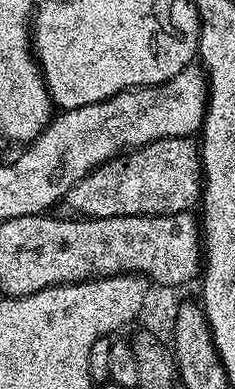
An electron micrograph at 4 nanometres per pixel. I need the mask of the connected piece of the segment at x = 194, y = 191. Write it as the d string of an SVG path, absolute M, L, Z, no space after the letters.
M187 136L166 138L150 142L141 148L131 149L115 160L107 160L100 168L72 186L66 204L80 218L114 218L115 216L169 216L179 212L192 212L201 203L204 170L200 167L200 150L195 139Z

